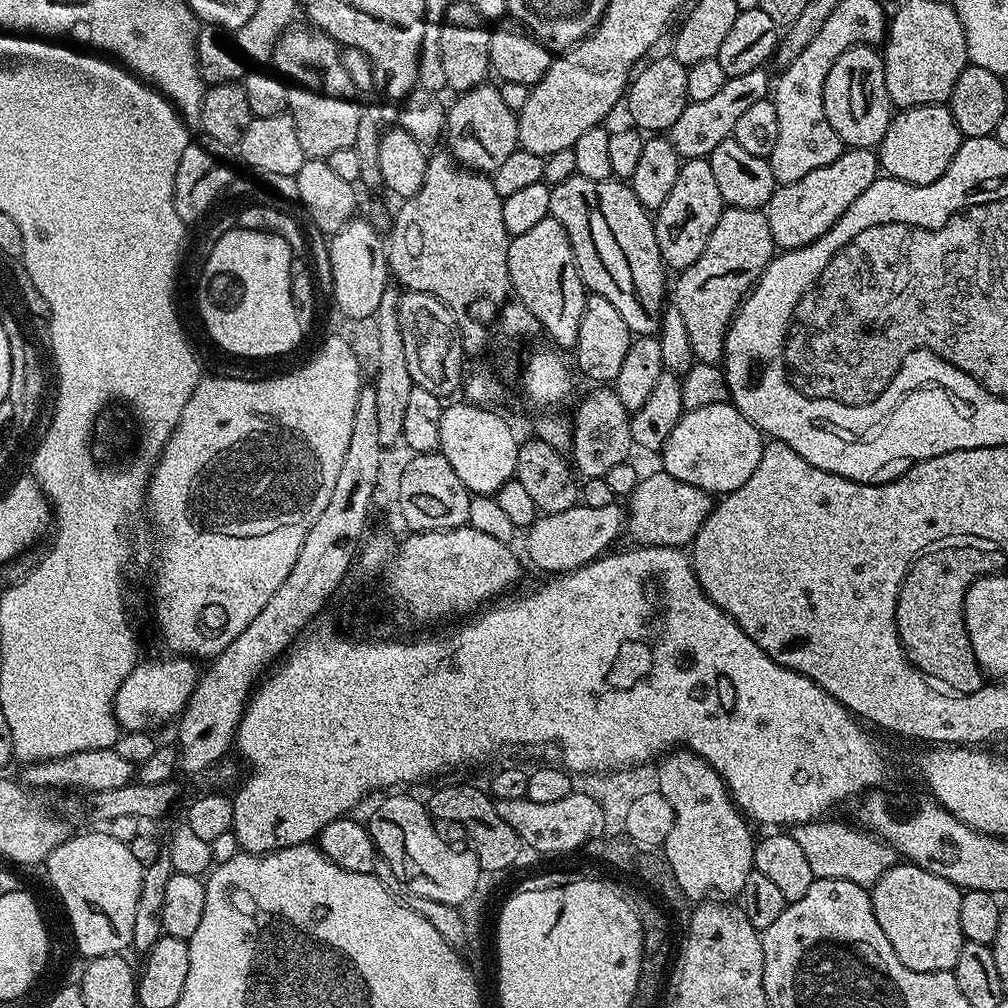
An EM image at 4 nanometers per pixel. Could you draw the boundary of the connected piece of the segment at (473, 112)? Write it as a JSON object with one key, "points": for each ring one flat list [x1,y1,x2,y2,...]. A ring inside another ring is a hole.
{"points":[[492,82,479,84,469,92,459,93,456,101,448,108,448,127,446,129,447,151,457,165,473,172,491,174,502,166,505,158,510,158,519,145,517,113,506,106,499,87]]}

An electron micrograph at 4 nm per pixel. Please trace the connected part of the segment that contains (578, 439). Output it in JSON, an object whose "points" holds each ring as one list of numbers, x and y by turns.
{"points":[[596,386,576,408,572,422,571,463,581,477,603,476,618,462,628,460,634,445,630,438,630,414,618,399,615,387]]}

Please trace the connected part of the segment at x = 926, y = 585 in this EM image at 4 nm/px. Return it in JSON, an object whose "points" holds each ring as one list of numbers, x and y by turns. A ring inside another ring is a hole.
{"points":[[950,536,931,545,912,561,896,593,897,636,908,660,930,680,957,695,968,695,984,686,984,675,974,658,966,630,966,590,980,576,1001,571,1000,559,1001,553,989,550,977,536]]}

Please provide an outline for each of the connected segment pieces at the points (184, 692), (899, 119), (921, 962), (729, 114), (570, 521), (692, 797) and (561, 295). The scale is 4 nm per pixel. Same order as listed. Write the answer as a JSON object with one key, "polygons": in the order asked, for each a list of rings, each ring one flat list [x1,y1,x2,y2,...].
{"polygons":[[[179,654,173,655,172,660,152,660,149,664,144,662,137,663,132,672,122,682,118,690,116,700,112,703,112,713,116,715,116,721,119,722,121,729,126,732,147,732,156,730,160,720,168,720,179,717,185,706,188,704,192,691,196,688,198,681,198,669,192,664,191,659,185,658]],[[927,104,906,108,893,115,878,149,878,164,883,171,884,168,888,171,885,173,893,180,905,180,908,184,933,184,938,178,942,178,942,174,946,174,954,154,958,154,961,143,962,137,952,117,951,107,944,104]],[[898,862,871,885,872,913,890,938,894,954,910,970,952,972,958,962,965,939,958,923,958,906,962,895,946,878,911,862]],[[763,67,750,70,750,74,738,74,728,77,728,81,718,90,718,94,713,94,707,102,689,102,686,110,682,110,682,115,678,117,678,122,670,129,670,139,674,150,684,160,702,160,711,156,714,146,718,142,729,139,734,130,734,122,749,106,754,106,754,102,765,99,770,92,770,80,764,73]],[[577,502,570,510,562,510,562,514,537,515,536,521,526,529,528,537,524,540,524,548,533,566,541,568,544,574,572,572,605,555,625,528,626,512,619,503,594,510,594,506]],[[672,750,659,764,660,773,656,776,655,787,666,798,666,802,674,806,674,827,670,829,670,835,662,845,662,855,670,862,670,870,674,870,674,878,685,901,704,902,709,898,739,897,746,878,754,871,752,859,756,846,754,835,752,836,751,830,748,829,749,821,733,804,724,780,698,754,687,750]],[[551,214,537,222,526,234,511,237,508,245,508,269,514,290,518,298,538,318,541,329,553,340,560,350,575,349,578,338,578,326,582,326,582,314,588,301,580,271,570,246,570,238,562,226]]]}

